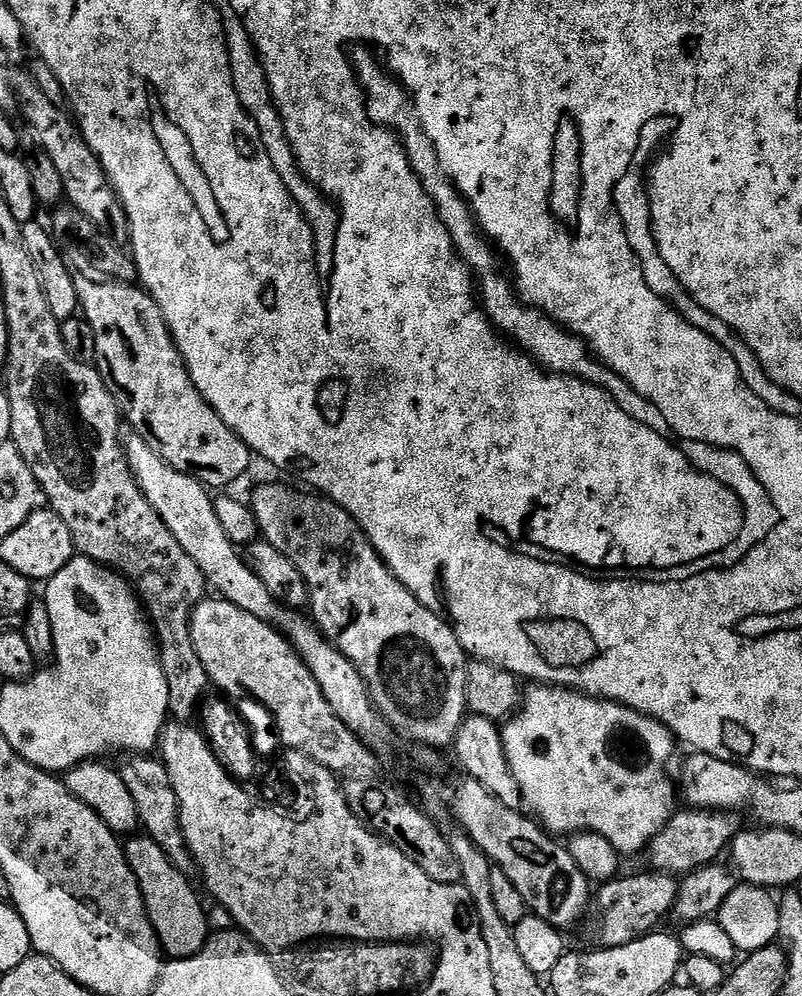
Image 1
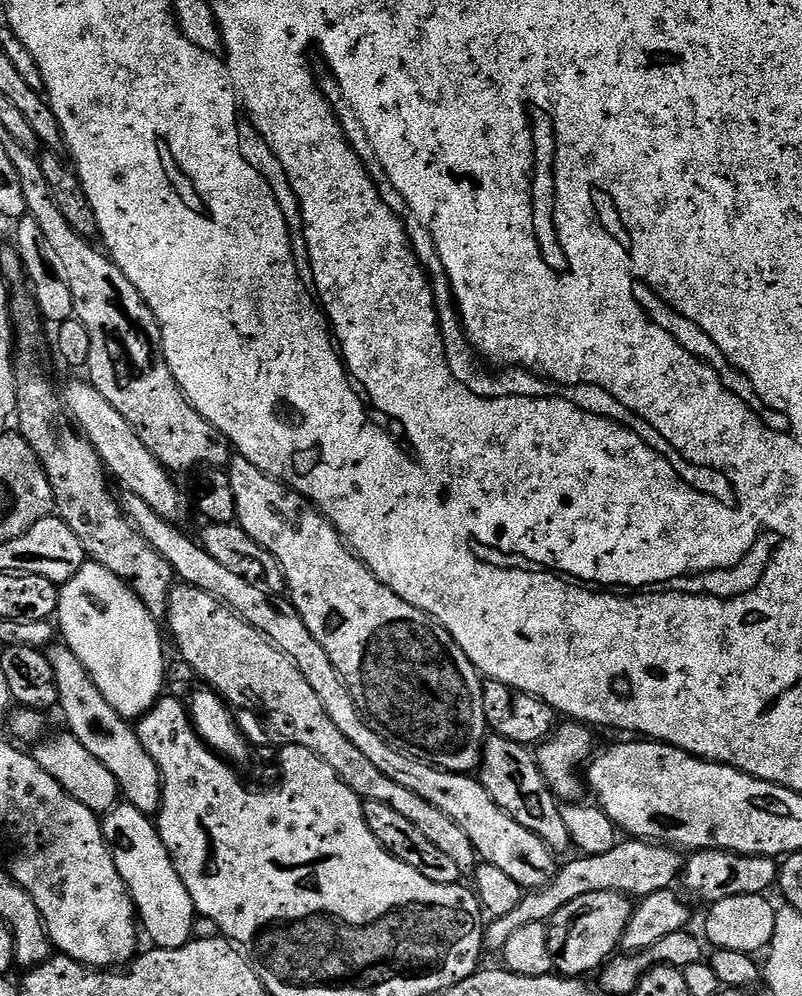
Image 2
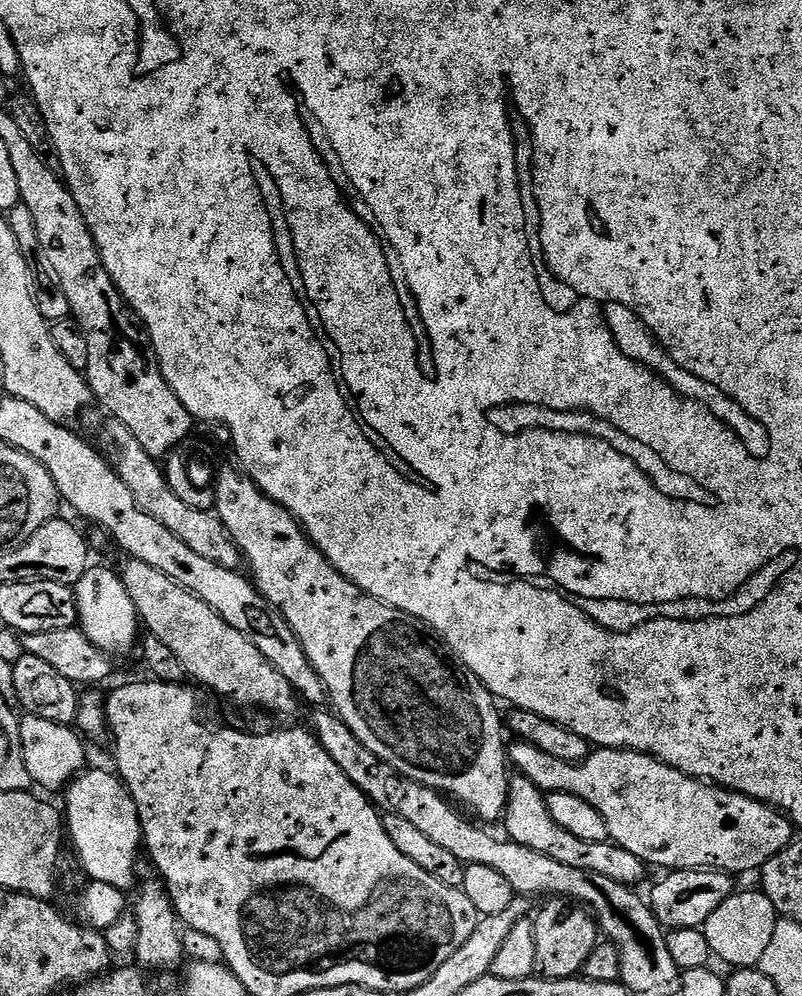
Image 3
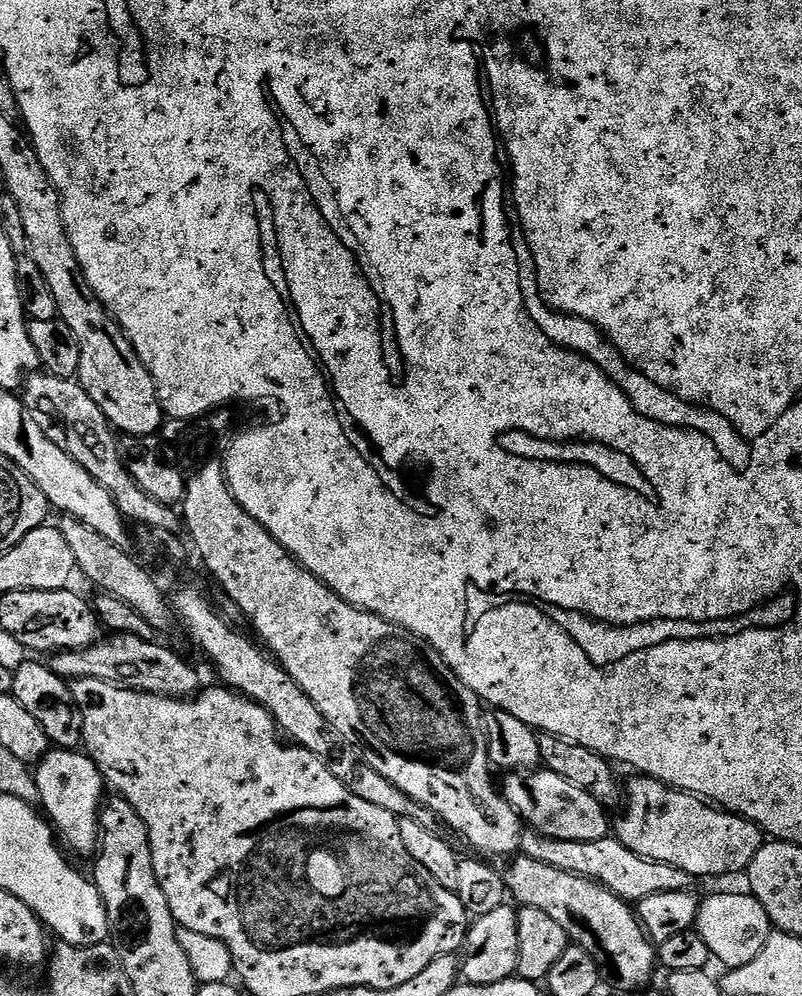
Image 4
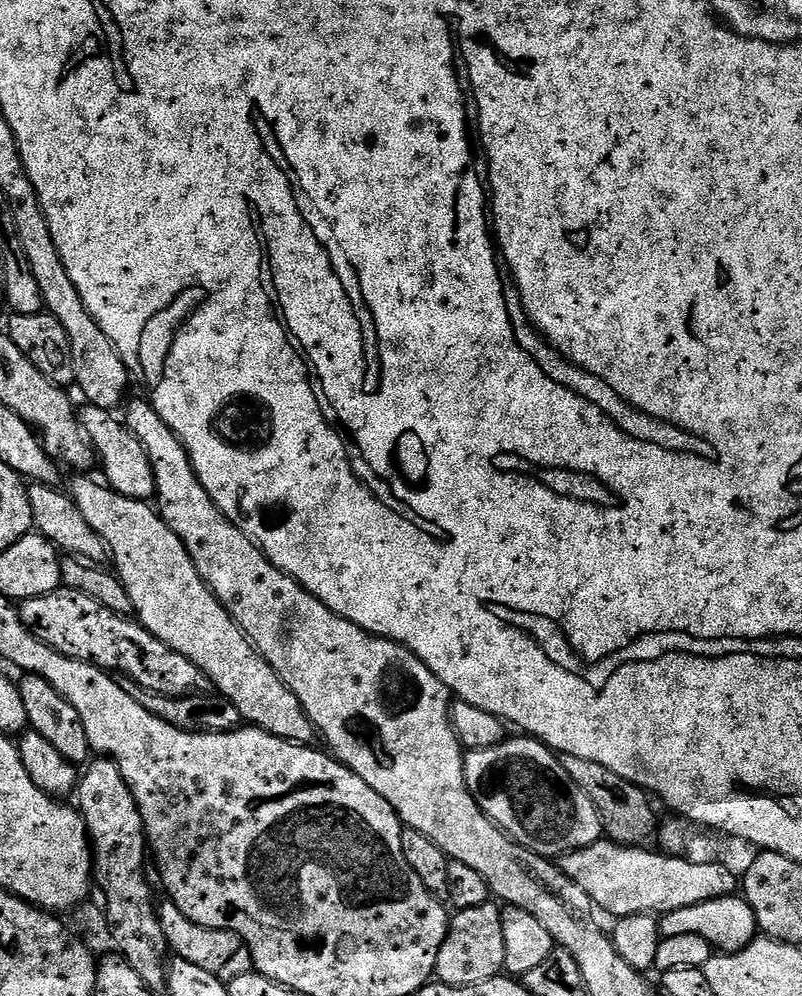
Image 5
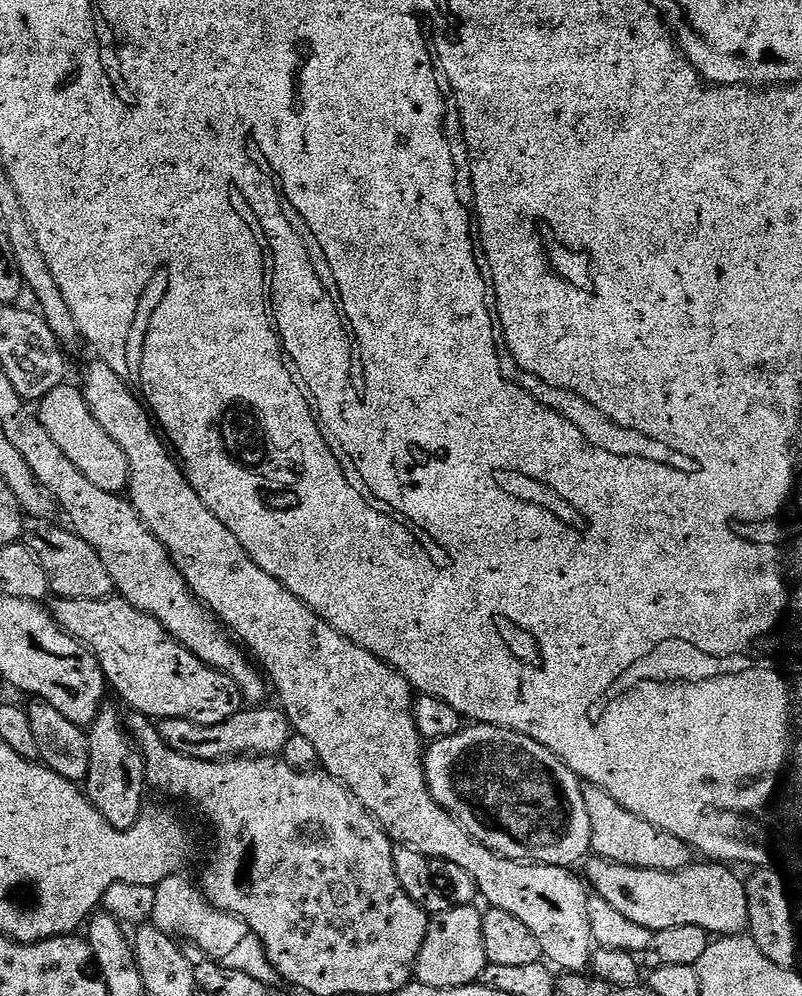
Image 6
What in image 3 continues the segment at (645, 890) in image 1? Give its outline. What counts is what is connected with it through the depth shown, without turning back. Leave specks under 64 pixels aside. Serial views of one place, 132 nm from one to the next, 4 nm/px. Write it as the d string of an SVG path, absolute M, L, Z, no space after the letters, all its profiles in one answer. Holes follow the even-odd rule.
M552 898L545 904L548 905L534 916L534 950L539 975L545 980L579 977L584 971L586 958L590 958L598 943L596 917L587 908L573 906L564 898Z

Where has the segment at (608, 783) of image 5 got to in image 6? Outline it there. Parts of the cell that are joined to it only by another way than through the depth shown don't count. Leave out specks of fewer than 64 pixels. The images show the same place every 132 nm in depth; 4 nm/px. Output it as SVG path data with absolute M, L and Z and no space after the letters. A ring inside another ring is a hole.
M585 783L582 787L582 798L586 802L586 814L590 814L591 851L603 860L642 870L667 872L677 872L693 863L694 850L689 844L682 842L682 838L674 838L674 834L659 832L653 824L646 822L646 818L638 818L638 814L630 814L630 810L626 810L626 806L610 798L606 790Z

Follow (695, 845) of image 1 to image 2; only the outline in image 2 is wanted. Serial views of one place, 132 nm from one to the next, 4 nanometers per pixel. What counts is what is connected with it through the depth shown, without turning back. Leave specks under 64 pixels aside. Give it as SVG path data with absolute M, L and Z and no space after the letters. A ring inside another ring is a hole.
M635 838L621 839L614 846L614 850L606 850L606 854L581 855L576 859L580 860L572 860L569 864L561 863L557 867L556 876L545 888L525 891L522 902L518 902L518 906L514 906L510 914L502 914L487 921L484 947L489 953L499 953L506 946L506 942L510 942L510 934L522 930L522 926L551 920L562 906L574 902L574 898L582 898L582 894L617 892L629 898L643 898L663 888L671 888L683 873L686 863L685 857L679 851L666 844L653 844Z

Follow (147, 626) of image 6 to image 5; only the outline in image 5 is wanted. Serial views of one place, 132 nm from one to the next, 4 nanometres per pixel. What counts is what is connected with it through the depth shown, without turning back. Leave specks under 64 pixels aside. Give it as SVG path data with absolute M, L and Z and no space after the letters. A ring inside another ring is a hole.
M61 586L50 594L21 600L18 604L18 611L22 622L35 634L36 639L53 648L55 652L61 652L63 656L69 656L87 664L94 664L109 673L119 674L121 677L138 682L138 686L146 690L154 690L163 696L190 696L203 693L209 687L208 679L202 674L202 670L198 670L198 666L194 666L194 662L170 650L170 646L154 638L154 634L147 632L135 619L119 616L114 610L102 606L94 598L73 588Z

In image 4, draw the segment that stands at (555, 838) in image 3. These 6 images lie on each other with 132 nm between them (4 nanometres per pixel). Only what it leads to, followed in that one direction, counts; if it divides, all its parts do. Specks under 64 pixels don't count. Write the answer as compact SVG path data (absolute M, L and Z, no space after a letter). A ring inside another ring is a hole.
M528 830L521 835L520 852L534 858L534 862L542 862L546 866L554 866L558 870L566 870L570 874L596 880L614 894L618 894L618 898L629 902L639 902L650 894L682 892L691 889L694 884L694 877L690 874L666 862L654 862L642 858L634 854L634 850L622 846L622 842L615 838L605 838L594 842L566 842Z

